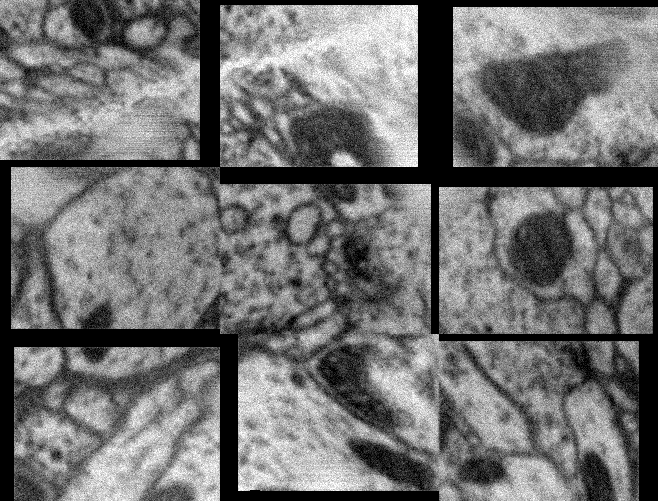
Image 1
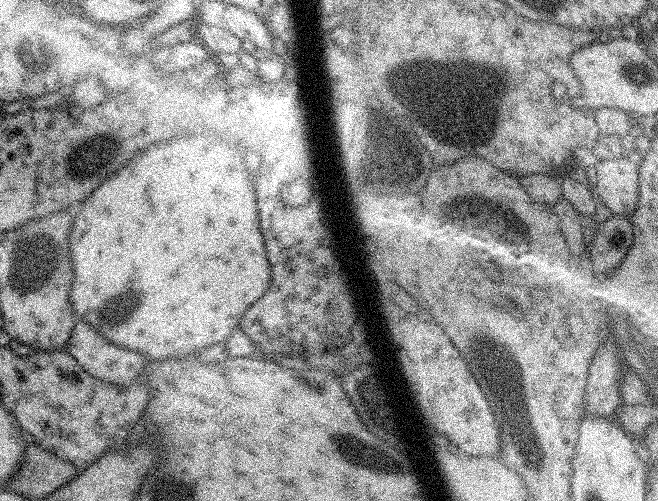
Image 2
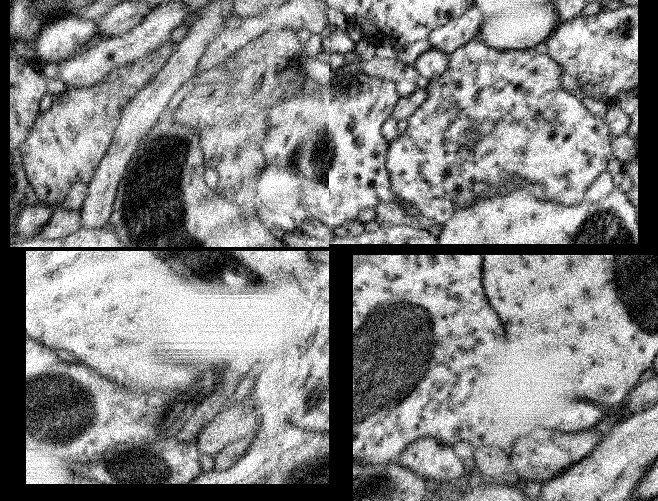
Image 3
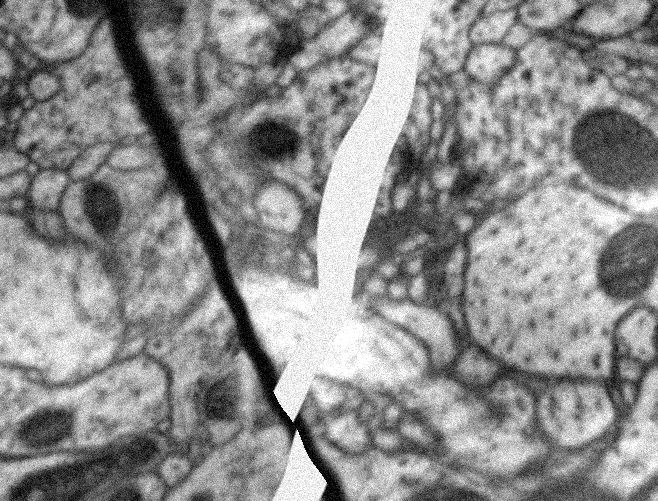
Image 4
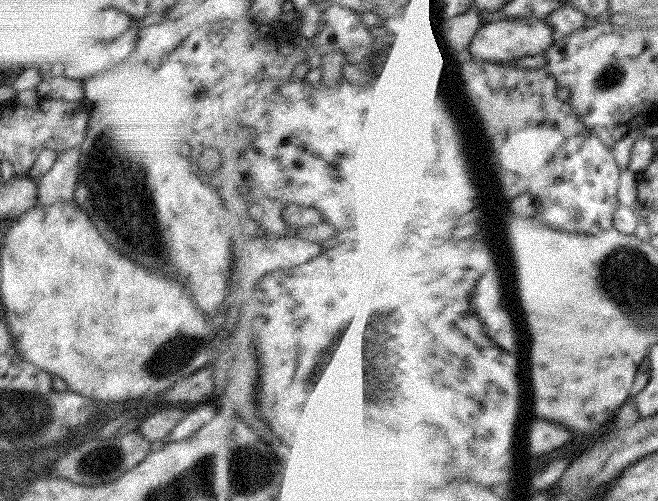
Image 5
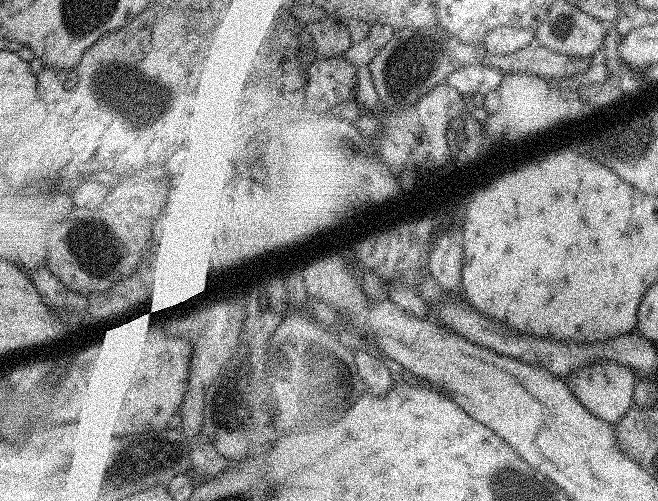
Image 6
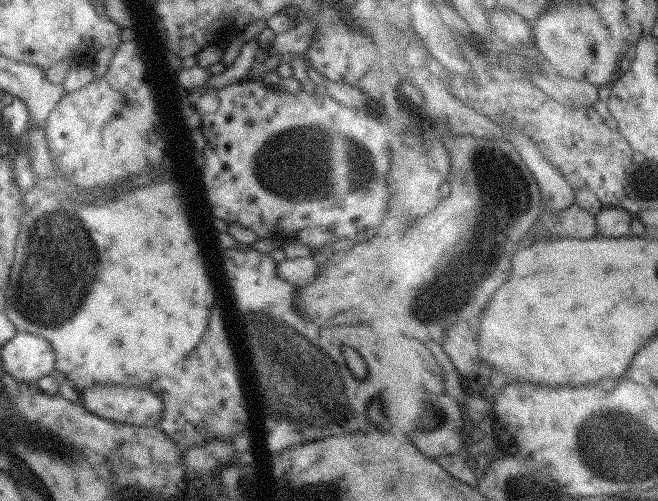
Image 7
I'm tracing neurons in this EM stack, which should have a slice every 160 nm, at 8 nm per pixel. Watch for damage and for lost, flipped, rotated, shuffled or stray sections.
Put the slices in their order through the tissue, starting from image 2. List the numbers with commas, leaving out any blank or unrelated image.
2, 1, 6, 4, 7, 3, 5

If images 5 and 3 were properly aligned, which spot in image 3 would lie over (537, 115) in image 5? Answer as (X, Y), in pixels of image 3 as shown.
(527, 97)

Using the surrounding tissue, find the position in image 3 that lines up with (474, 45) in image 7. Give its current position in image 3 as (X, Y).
(181, 21)

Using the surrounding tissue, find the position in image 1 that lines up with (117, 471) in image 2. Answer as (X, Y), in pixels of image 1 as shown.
(95, 500)

